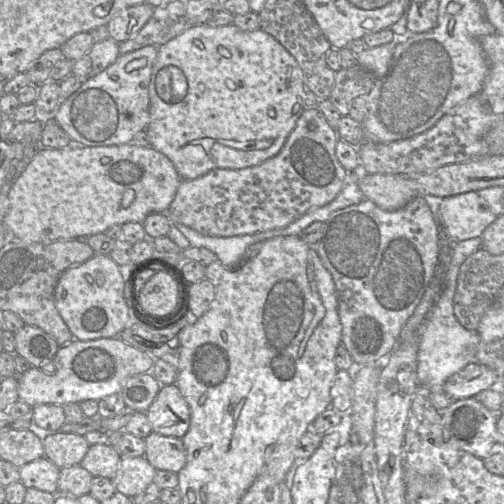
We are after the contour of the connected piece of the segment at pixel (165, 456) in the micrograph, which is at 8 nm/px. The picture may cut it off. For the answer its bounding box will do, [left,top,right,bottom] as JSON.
[144,432,186,473]

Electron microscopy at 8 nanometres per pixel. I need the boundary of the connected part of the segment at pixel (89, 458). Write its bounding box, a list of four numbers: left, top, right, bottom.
[79,443,121,479]

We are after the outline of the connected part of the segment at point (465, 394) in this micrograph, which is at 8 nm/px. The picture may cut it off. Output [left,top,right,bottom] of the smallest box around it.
[444,362,503,401]

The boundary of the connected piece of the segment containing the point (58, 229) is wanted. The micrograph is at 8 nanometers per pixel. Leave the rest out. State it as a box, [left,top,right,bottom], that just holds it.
[5,143,182,243]

